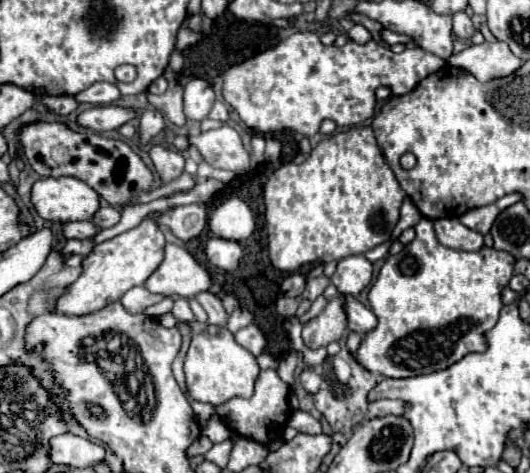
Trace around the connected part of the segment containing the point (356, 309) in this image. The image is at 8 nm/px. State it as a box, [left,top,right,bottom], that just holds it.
[346,295,378,335]

